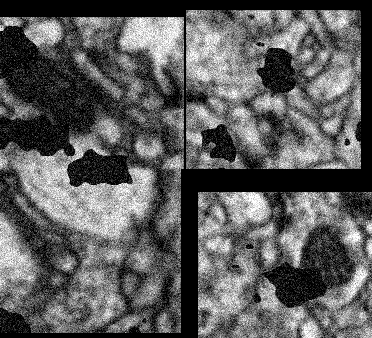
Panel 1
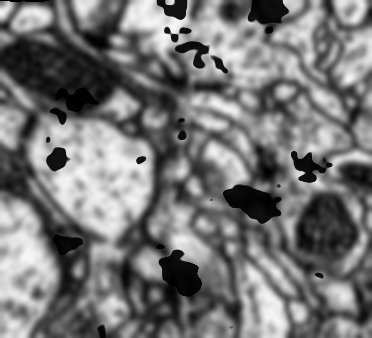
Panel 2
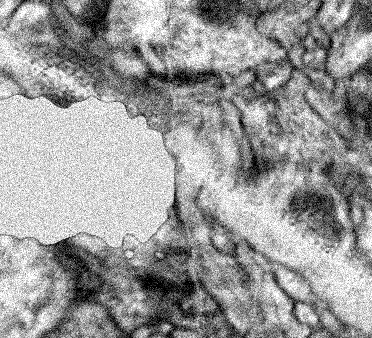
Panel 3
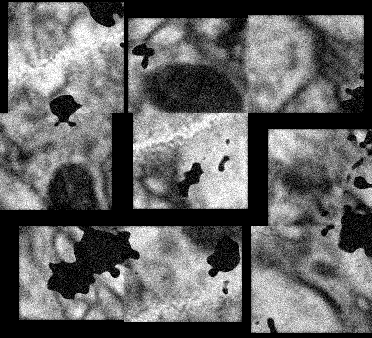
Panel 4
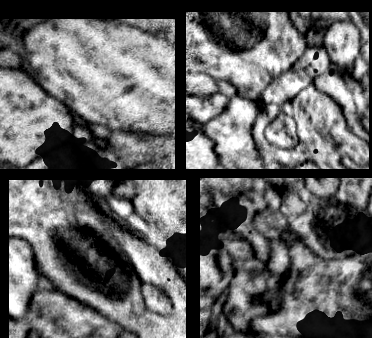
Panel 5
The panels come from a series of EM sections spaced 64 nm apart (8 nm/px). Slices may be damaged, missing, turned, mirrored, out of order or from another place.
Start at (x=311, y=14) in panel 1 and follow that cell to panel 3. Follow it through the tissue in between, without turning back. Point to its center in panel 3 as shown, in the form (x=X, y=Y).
(x=362, y=38)

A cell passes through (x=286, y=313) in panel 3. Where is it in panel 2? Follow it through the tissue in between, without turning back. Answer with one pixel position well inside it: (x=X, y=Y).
(x=264, y=326)

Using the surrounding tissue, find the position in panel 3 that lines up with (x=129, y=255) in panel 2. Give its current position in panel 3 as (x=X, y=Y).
(x=151, y=265)

